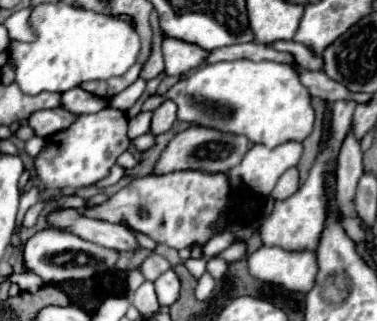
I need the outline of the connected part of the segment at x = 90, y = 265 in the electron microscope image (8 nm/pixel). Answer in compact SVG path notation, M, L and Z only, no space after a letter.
M44 228L36 232L32 238L26 240L24 252L22 252L24 268L40 276L46 284L60 284L64 280L84 280L96 274L110 272L116 268L118 258L120 258L118 250L106 250L104 246L94 246L94 242L86 242L76 234L54 230L54 228Z

